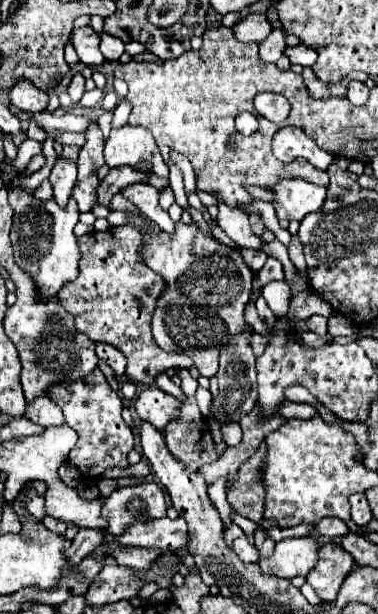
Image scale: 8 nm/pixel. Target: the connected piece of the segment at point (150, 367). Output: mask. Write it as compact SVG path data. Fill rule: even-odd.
M110 227L104 233L92 231L78 237L80 273L76 281L64 285L58 301L74 317L76 329L94 343L104 341L122 349L128 359L126 377L134 383L154 385L156 375L166 369L192 367L194 361L184 353L166 353L152 339L150 321L156 301L164 291L162 275L154 273L142 259L140 247L144 245L142 233L132 227Z

